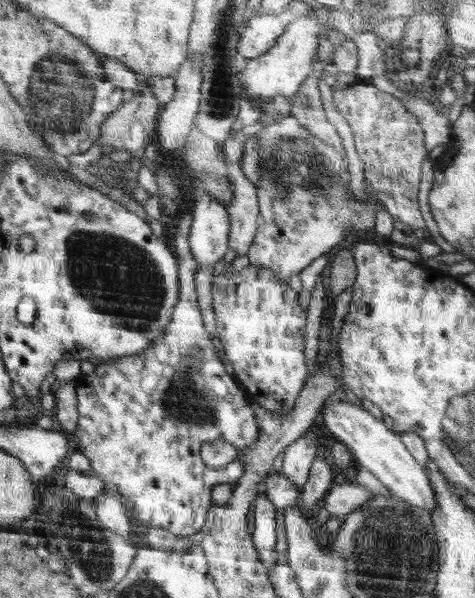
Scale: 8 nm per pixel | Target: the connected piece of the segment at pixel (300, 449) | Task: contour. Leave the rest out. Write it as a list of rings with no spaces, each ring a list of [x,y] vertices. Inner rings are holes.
[[[314,423],[300,439],[293,441],[284,451],[280,473],[300,489],[300,496],[303,495],[304,485],[308,481],[313,459],[321,453],[322,447],[317,434],[319,424]]]

